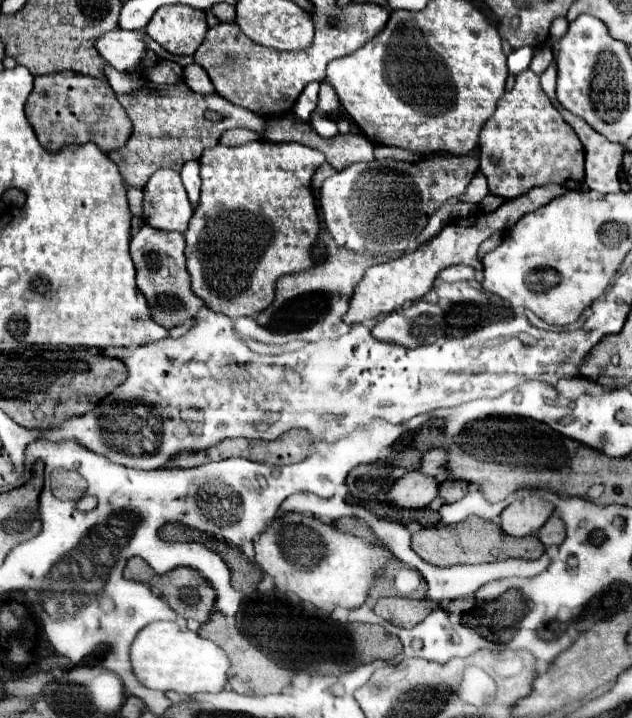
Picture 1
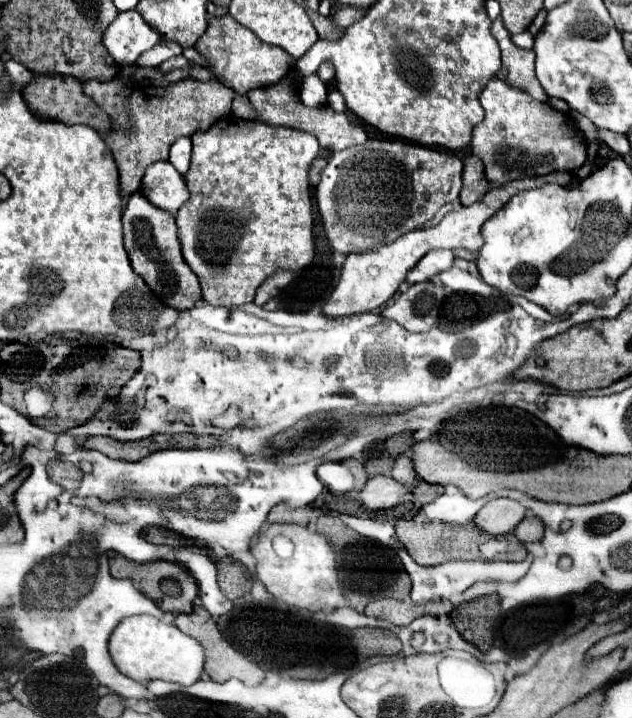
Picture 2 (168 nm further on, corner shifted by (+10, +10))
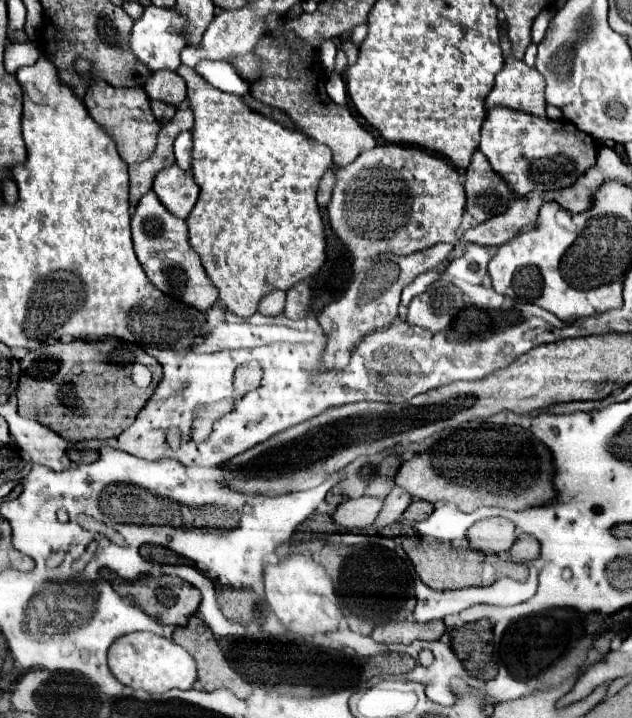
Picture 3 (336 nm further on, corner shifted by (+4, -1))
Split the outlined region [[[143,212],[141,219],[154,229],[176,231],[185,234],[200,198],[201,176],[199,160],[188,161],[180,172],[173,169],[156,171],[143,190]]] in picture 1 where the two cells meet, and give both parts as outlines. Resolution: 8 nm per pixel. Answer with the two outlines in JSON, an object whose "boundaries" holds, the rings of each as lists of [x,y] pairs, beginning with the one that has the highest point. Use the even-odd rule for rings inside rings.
{"boundaries":[[[[199,160],[188,161],[179,172],[192,206],[197,206],[201,192]]],[[[173,169],[156,171],[143,190],[141,219],[154,229],[185,234],[195,211],[181,175]]]]}

